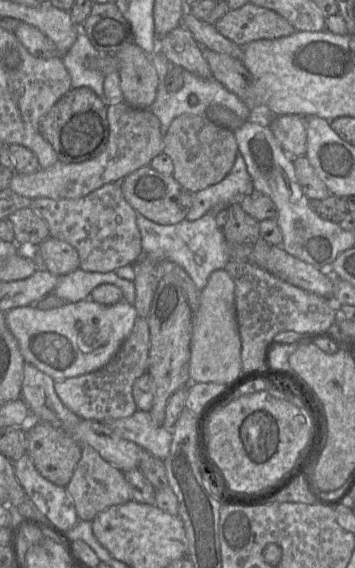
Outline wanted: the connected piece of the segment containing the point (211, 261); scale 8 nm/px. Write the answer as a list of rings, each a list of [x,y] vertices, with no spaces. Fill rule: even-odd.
[[[139,213],[136,215],[136,220],[141,233],[143,254],[176,263],[186,271],[201,291],[206,287],[211,273],[224,269],[226,264],[234,258],[222,229],[217,227],[215,219],[209,215],[204,215],[193,222],[183,220],[174,225],[159,225]]]

